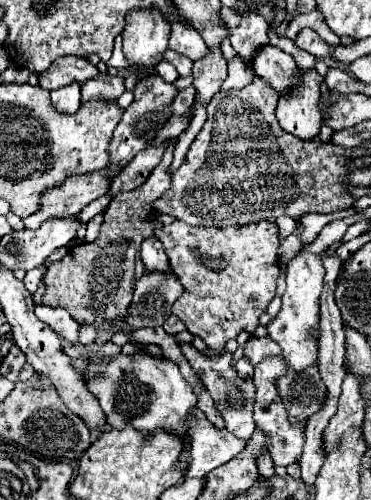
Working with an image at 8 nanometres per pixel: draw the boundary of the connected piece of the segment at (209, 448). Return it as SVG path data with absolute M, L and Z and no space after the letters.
M199 411L199 427L195 427L195 435L191 437L191 463L181 481L205 477L215 467L231 461L237 455L237 447L245 447L245 441L237 439L227 429L217 431Z

